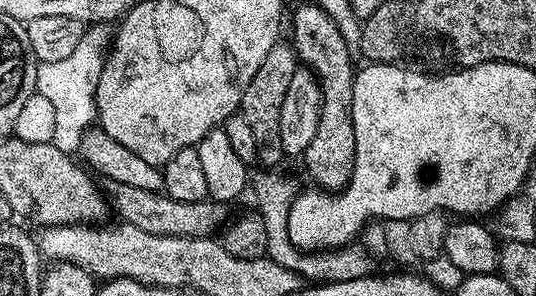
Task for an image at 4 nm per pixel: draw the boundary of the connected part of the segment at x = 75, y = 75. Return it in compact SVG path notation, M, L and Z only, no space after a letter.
M92 23L86 27L79 47L66 59L38 65L36 93L45 96L54 105L55 136L52 141L64 154L72 155L80 151L82 136L96 121L99 79L114 37L115 30L110 23Z

